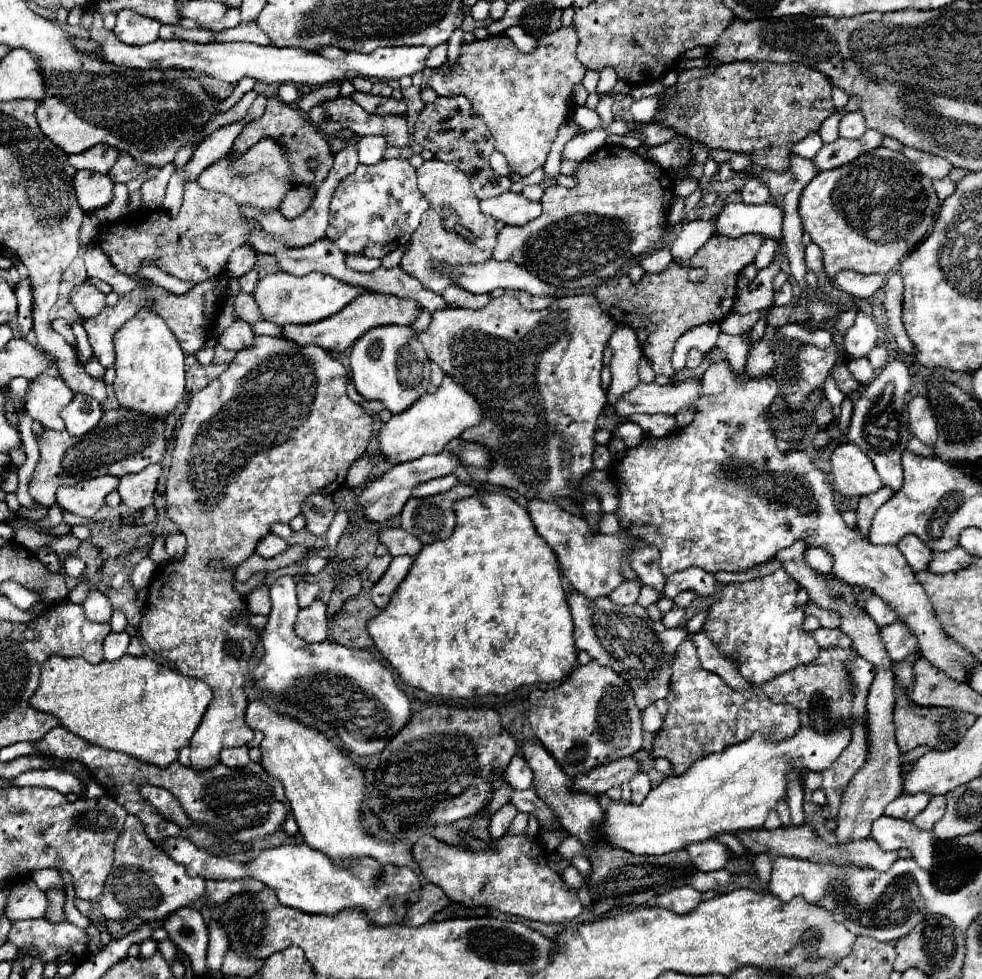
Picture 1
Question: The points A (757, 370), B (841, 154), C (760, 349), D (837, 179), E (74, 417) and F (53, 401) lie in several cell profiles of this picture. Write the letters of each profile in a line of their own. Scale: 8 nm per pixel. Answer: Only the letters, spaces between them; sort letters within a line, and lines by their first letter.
A C
B
D
E
F

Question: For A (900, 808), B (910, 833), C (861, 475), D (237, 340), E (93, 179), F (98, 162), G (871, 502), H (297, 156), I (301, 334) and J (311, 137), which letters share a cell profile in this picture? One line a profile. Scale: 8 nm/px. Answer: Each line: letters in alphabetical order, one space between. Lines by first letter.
A
B
C
D
E
F
G
H J
I

